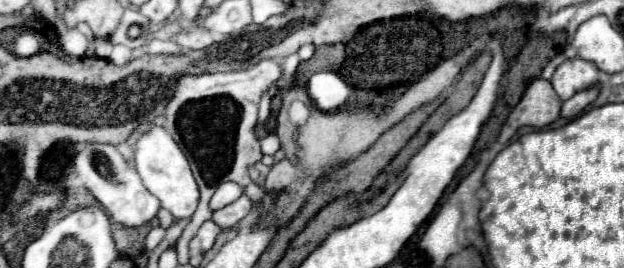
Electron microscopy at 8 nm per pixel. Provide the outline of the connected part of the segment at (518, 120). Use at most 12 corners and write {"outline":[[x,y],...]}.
{"outline":[[537,77],[507,117],[499,141],[523,125],[547,127],[559,117],[561,99]]}

